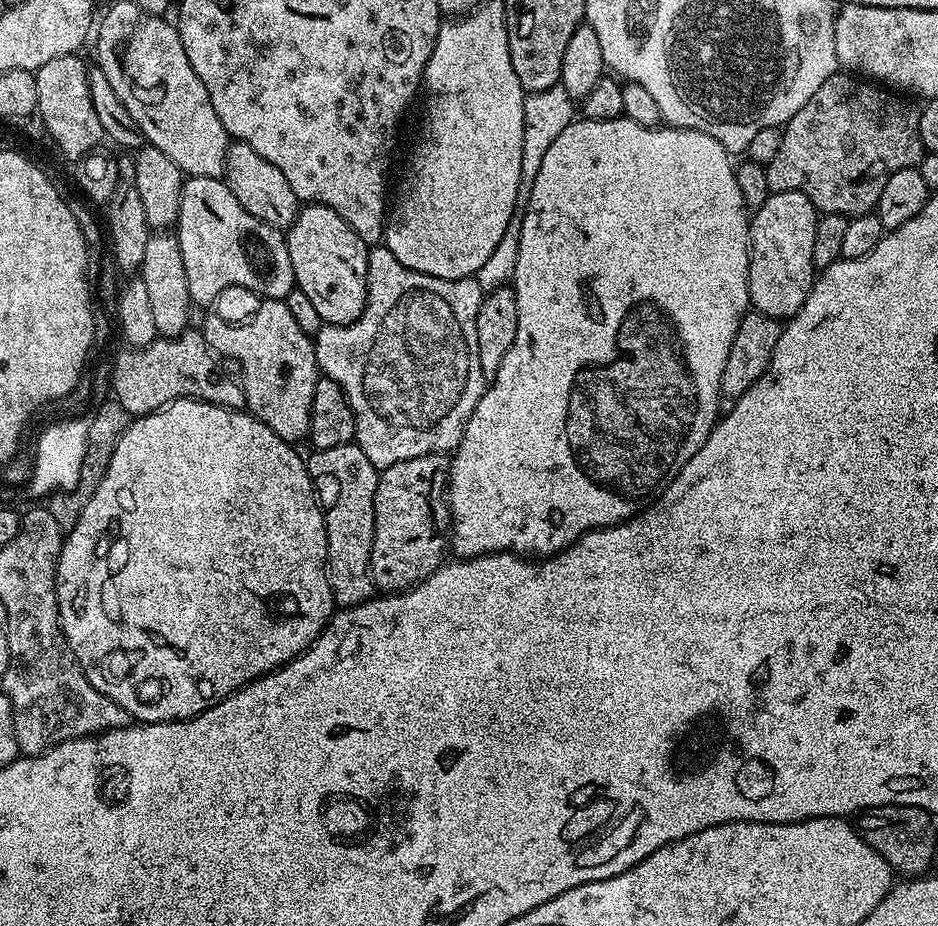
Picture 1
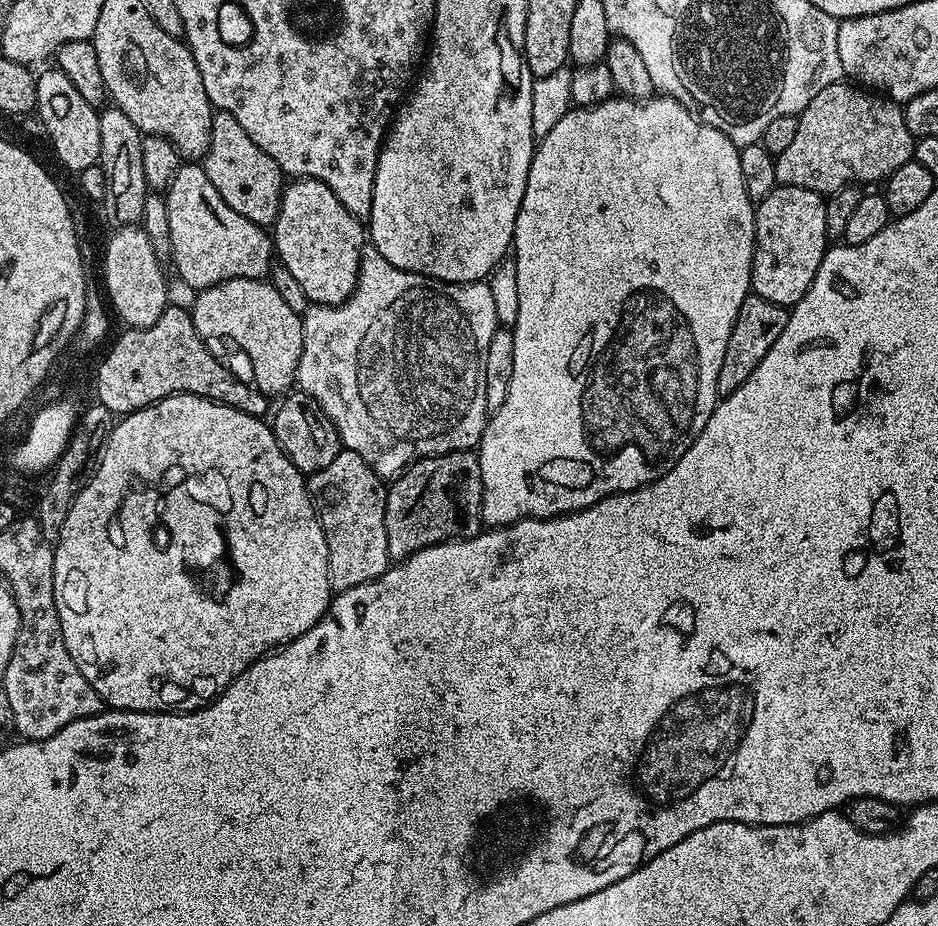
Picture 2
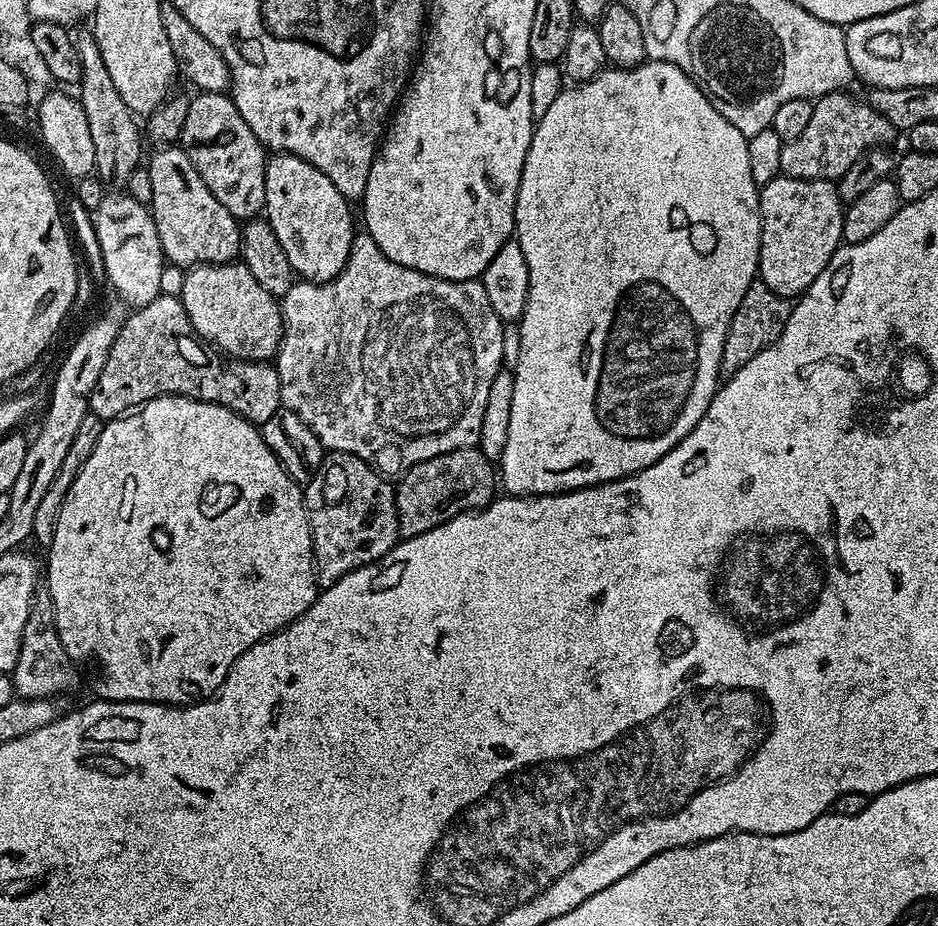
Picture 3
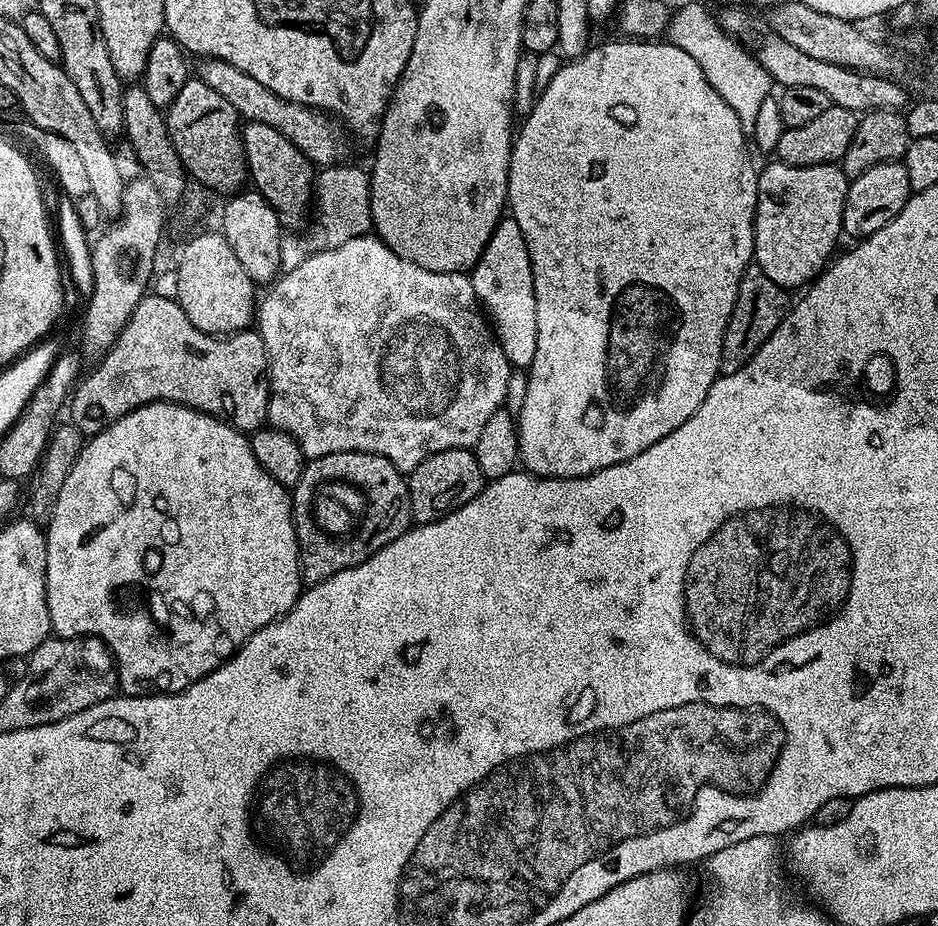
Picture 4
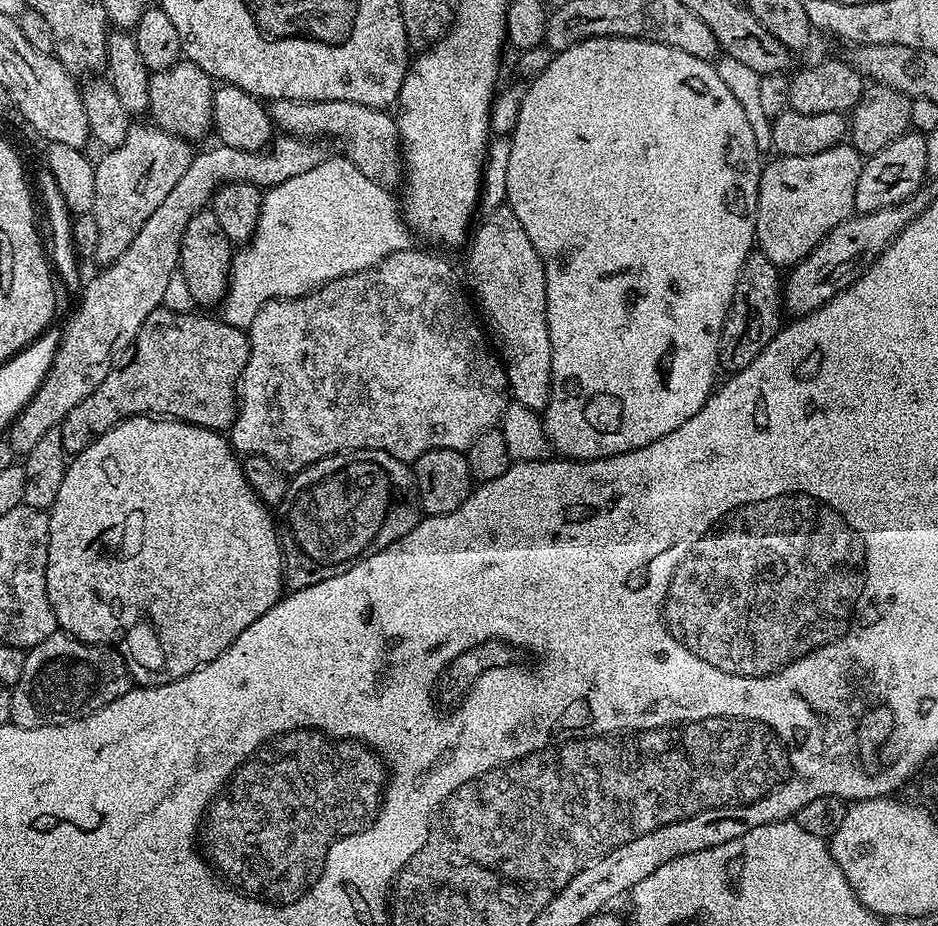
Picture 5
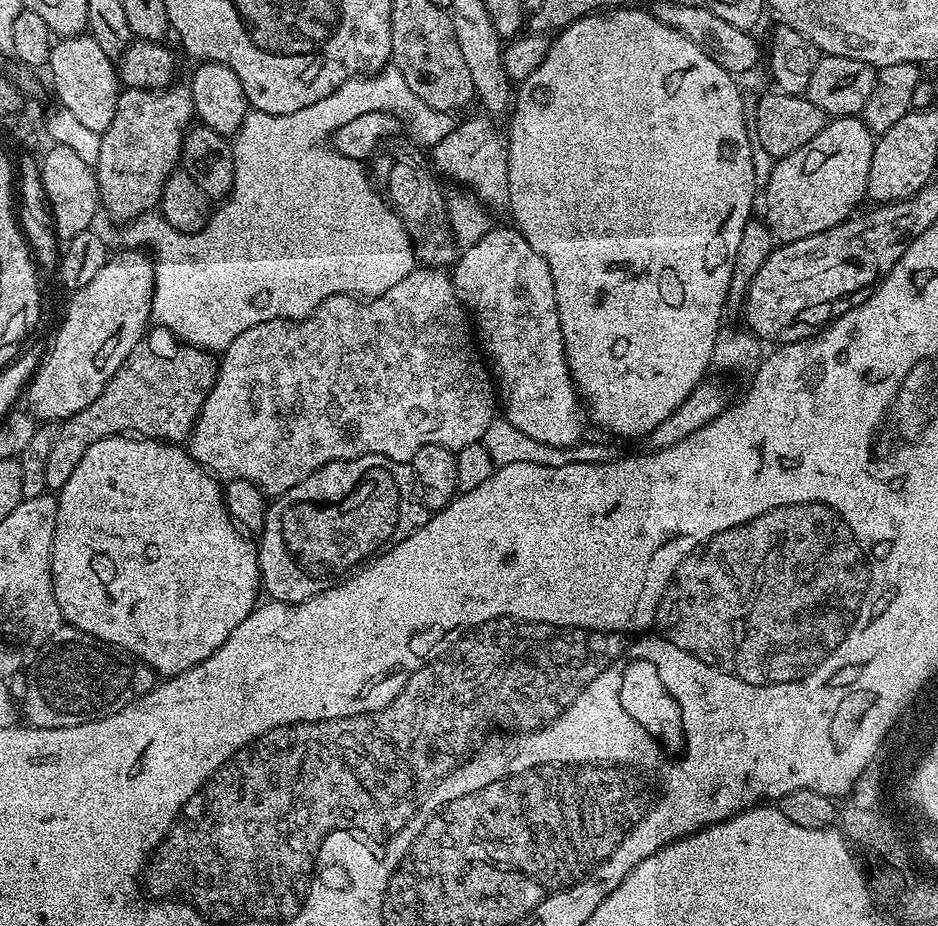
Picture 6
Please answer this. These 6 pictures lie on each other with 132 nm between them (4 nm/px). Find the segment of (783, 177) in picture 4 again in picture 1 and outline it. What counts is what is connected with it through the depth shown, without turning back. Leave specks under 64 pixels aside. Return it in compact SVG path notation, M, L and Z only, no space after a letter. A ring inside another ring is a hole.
M772 192L766 202L751 213L748 226L748 298L755 311L784 322L806 302L814 283L811 255L817 219L816 207L801 192Z

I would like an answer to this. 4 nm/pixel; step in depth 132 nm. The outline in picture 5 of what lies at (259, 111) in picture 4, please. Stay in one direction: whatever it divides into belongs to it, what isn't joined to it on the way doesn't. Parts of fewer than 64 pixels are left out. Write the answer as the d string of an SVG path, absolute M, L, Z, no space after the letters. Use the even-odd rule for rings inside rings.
M273 100L270 104L273 125L281 133L301 136L303 140L318 140L333 136L348 144L346 159L370 182L392 190L402 180L402 145L395 119L387 111L362 106L345 100Z

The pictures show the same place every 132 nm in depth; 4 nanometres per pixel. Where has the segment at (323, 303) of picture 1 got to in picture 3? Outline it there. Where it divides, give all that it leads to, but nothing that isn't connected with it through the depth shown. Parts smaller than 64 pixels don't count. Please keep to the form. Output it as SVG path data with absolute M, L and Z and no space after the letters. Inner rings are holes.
M277 152L267 157L266 202L263 215L270 222L286 258L290 258L293 273L309 284L325 284L334 279L350 258L354 235L353 205L310 162L289 152Z

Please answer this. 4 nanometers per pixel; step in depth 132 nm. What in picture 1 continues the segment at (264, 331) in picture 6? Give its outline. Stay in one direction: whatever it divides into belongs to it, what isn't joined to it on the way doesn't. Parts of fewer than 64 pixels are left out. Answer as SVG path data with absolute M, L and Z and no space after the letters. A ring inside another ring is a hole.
M376 246L368 254L368 301L360 317L352 324L324 324L315 332L316 361L320 371L327 379L334 381L339 388L344 389L344 397L348 399L356 427L354 443L360 447L362 454L366 454L366 458L370 458L370 462L378 470L394 466L394 462L406 462L410 458L418 458L422 454L431 452L451 454L456 451L466 422L470 414L474 414L474 406L478 406L486 387L482 362L478 362L478 326L476 325L480 303L484 297L485 293L475 278L447 280L446 278L434 278L430 274L412 272L406 266L402 266L398 258L390 254L388 248Z

